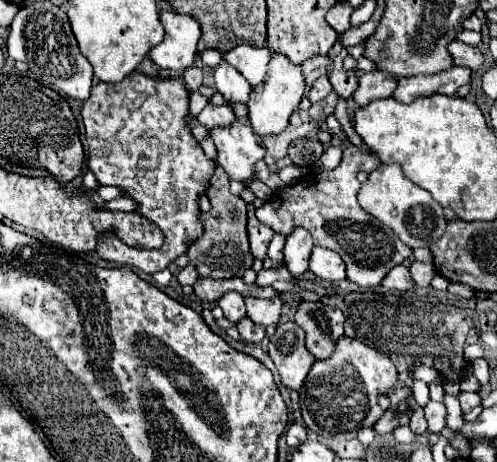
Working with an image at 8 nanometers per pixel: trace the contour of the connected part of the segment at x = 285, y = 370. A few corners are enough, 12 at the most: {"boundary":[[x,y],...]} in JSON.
{"boundary":[[281,324],[269,356],[289,390],[299,390],[315,362],[305,332]]}

